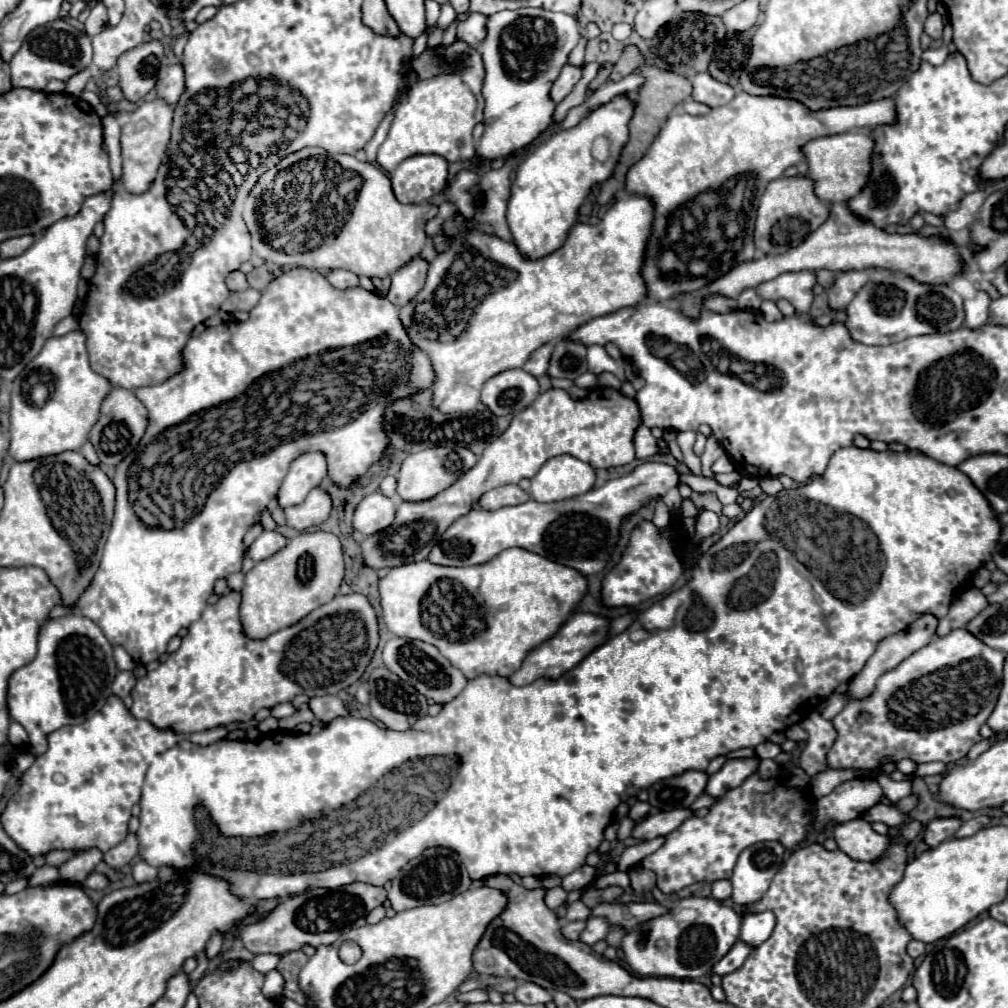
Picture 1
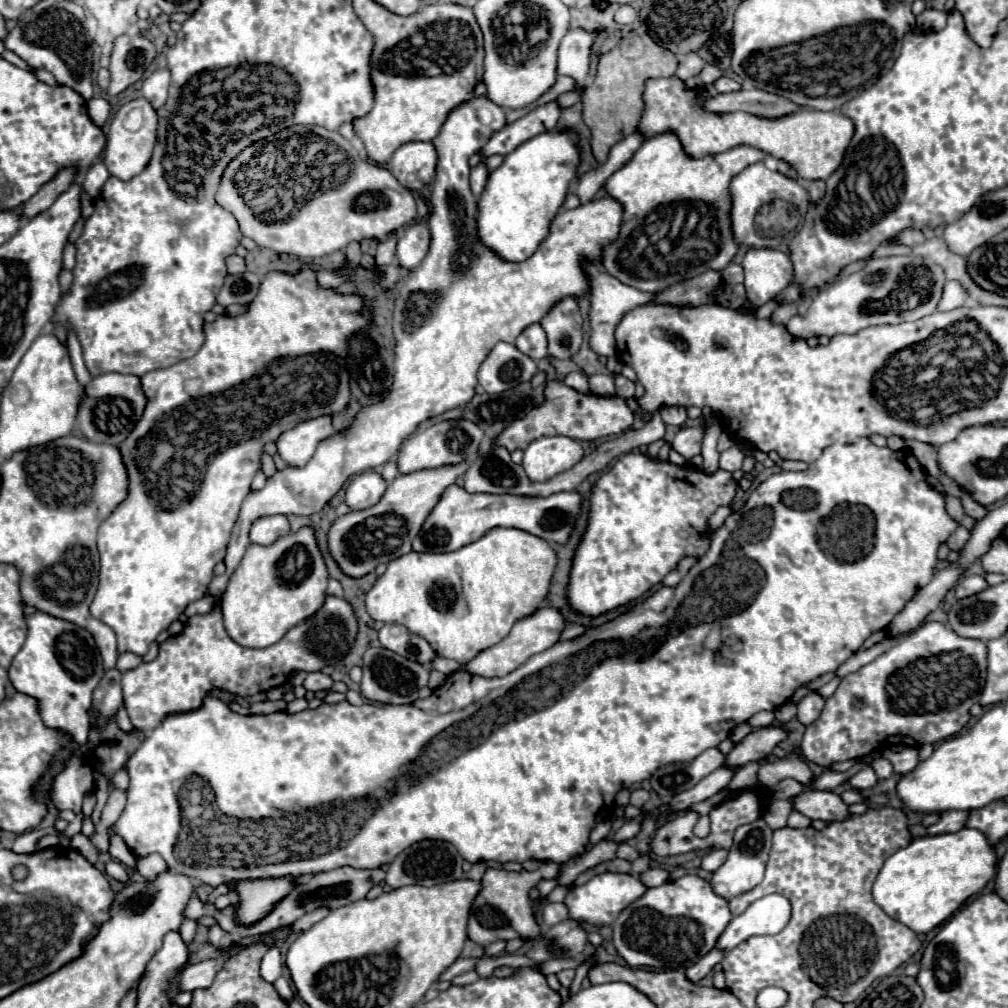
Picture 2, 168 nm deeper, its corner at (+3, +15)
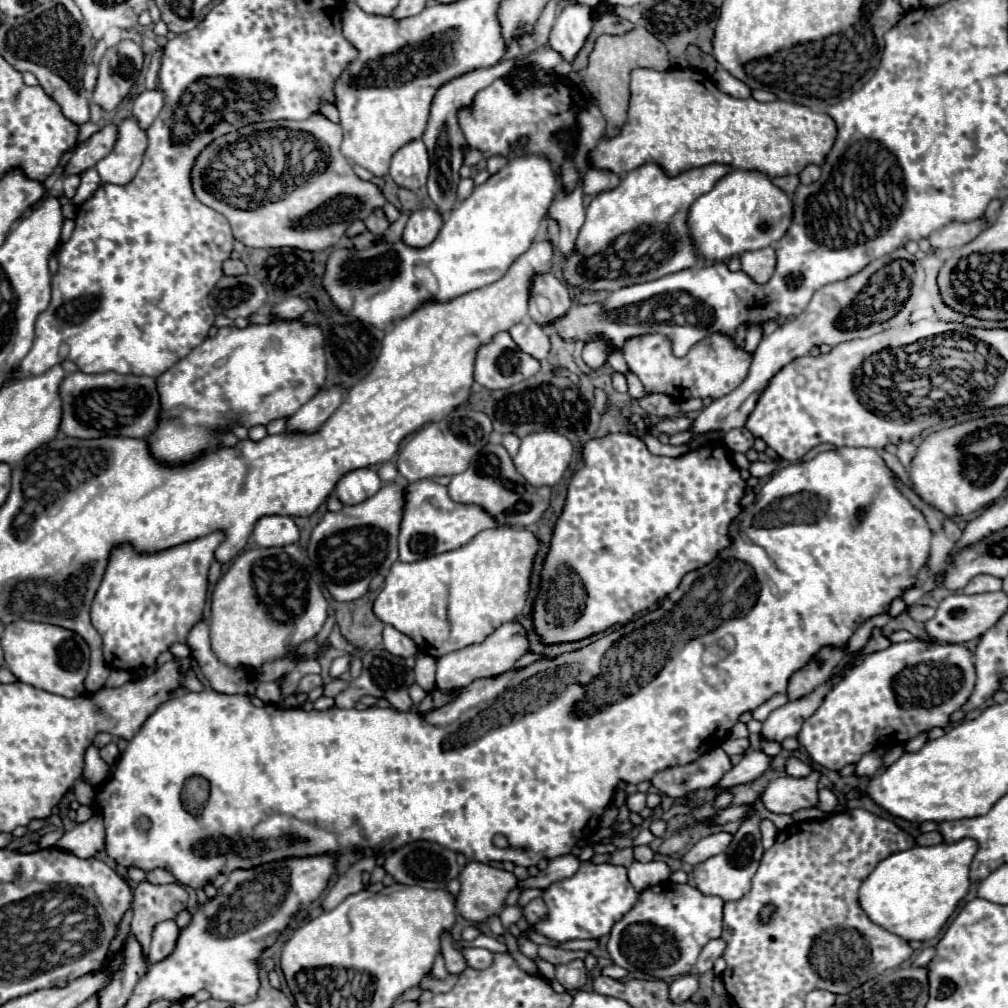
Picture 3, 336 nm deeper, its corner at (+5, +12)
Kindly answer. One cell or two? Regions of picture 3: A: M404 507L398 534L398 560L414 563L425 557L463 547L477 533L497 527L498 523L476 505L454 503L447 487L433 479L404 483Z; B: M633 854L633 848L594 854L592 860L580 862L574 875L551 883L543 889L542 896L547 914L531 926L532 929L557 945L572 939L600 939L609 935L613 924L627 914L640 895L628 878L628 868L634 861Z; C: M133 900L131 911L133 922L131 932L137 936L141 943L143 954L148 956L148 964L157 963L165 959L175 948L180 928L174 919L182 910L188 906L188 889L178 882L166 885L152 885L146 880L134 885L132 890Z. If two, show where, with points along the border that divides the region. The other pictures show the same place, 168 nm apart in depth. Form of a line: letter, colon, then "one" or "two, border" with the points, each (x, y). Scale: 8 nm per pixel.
A: one
B: two, border (592, 861), (597, 863), (611, 862), (627, 868)
C: two, border (173, 920), (161, 920), (152, 929), (148, 955)

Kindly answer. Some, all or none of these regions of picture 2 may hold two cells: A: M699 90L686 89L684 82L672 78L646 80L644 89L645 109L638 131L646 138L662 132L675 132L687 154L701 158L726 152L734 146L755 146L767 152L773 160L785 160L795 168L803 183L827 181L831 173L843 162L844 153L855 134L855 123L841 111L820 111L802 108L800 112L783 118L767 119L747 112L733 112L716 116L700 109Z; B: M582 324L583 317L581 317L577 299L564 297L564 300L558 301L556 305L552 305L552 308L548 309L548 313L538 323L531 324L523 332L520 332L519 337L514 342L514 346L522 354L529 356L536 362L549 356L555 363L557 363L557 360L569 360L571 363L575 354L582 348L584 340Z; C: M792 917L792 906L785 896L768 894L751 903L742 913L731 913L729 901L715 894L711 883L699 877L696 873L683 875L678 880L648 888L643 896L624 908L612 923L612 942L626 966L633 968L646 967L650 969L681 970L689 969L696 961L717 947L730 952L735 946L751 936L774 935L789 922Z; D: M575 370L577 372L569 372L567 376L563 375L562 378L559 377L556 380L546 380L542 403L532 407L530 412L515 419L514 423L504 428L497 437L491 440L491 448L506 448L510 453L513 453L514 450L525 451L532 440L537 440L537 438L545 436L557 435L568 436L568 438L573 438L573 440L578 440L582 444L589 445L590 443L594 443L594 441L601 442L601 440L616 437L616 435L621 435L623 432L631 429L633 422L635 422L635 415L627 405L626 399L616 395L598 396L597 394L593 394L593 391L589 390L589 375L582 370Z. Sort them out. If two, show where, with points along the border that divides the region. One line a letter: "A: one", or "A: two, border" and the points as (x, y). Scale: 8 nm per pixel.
A: one
B: two, border (538, 322), (546, 336), (548, 355)
C: two, border (735, 914), (716, 940), (716, 946)
D: two, border (562, 378), (561, 380), (566, 385), (578, 391), (590, 391)

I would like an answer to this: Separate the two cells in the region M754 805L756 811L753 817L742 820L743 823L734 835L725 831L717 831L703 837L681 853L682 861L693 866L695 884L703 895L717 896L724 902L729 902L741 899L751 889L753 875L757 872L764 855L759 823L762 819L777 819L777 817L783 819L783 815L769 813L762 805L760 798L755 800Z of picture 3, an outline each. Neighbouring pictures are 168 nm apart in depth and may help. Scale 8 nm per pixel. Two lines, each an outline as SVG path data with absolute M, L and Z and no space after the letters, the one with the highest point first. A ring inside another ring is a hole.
M760 798L755 800L754 805L756 811L753 817L742 820L743 823L737 833L734 834L727 849L722 851L720 855L713 855L713 857L709 857L704 862L697 863L696 866L692 867L695 884L703 895L717 896L724 902L729 902L741 899L751 889L753 875L757 872L764 855L759 823L762 819L777 819L777 817L783 819L783 815L769 813L762 805Z
M717 831L712 835L703 837L695 845L689 846L687 850L681 853L680 858L684 863L696 866L697 863L704 862L713 855L720 855L731 844L733 837L734 835L731 835L731 833Z

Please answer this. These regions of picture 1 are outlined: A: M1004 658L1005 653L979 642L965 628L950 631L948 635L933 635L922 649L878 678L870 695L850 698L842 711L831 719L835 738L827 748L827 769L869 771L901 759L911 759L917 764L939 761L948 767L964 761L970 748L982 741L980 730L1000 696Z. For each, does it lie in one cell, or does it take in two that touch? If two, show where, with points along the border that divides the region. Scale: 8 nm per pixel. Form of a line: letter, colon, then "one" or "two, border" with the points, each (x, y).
A: one

